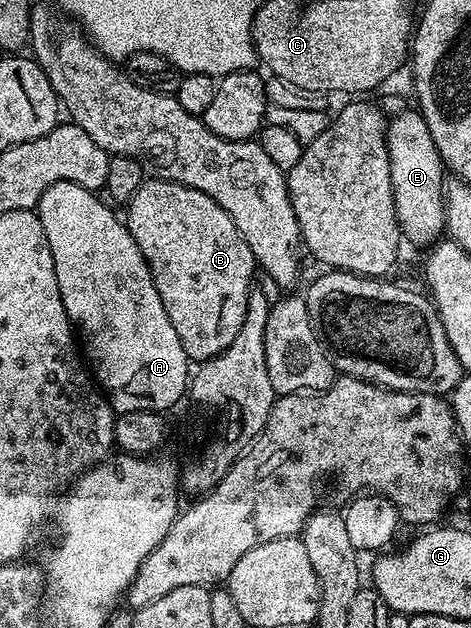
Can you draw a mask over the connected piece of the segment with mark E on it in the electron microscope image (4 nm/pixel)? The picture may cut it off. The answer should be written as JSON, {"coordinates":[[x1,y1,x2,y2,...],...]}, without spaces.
{"coordinates":[[415,108,396,113,388,121,386,136,395,214,399,218,402,237,411,242,434,243,444,233,447,222,443,178,445,167,433,144,433,136,429,136,423,115]]}

